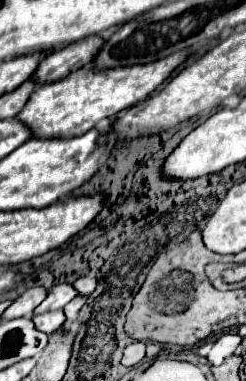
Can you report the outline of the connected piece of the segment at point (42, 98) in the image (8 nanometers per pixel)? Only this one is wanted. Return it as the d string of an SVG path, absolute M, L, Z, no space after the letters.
M183 49L145 65L127 65L115 69L83 67L57 83L47 83L43 87L39 85L17 119L33 131L33 137L79 137L93 129L101 119L145 101L183 61L187 61L189 55L191 49Z

